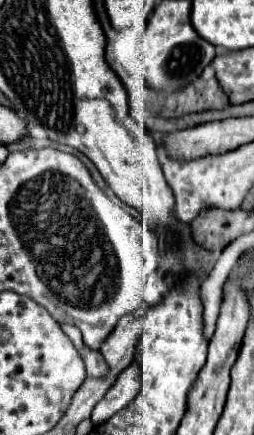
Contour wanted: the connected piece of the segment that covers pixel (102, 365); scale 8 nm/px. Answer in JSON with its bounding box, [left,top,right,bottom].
[79,347,107,377]

